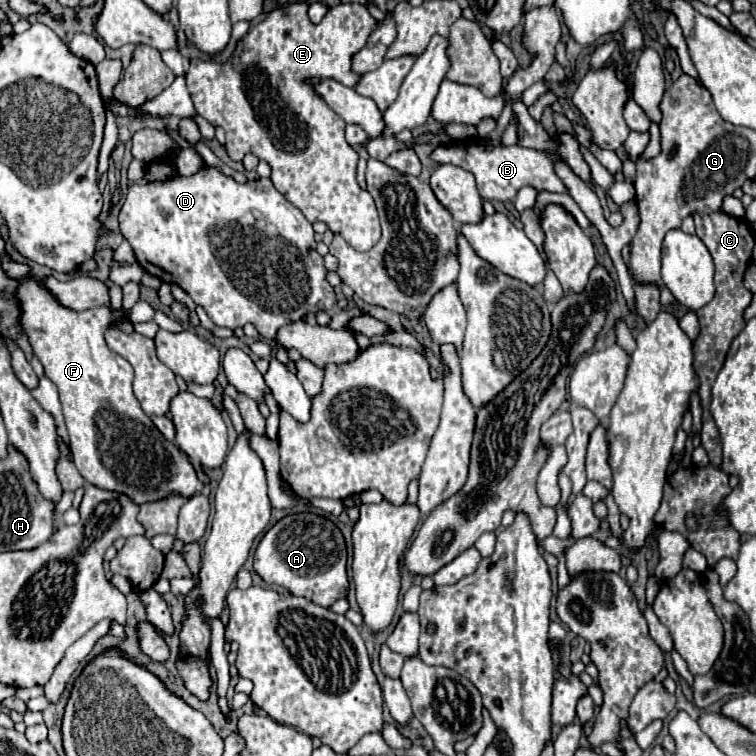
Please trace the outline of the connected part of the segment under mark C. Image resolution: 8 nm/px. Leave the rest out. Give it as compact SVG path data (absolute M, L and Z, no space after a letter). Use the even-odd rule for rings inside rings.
M722 210L712 212L712 214L694 214L692 218L696 222L696 236L706 244L708 252L714 258L714 266L716 266L716 274L714 274L716 294L714 294L710 304L696 310L696 316L700 320L700 334L694 342L694 370L696 370L696 376L700 380L698 394L700 394L702 410L704 410L704 416L702 416L702 446L708 452L710 464L720 468L720 464L722 464L722 442L720 442L718 428L716 428L716 424L712 420L712 414L710 414L710 388L712 388L712 382L716 380L716 376L718 376L722 364L724 364L724 358L726 358L726 352L728 352L732 340L740 334L740 330L746 324L742 314L744 314L744 308L750 304L752 292L744 288L742 276L744 276L744 270L746 270L746 266L750 264L750 258L752 258L754 234L752 234L748 224L744 224L740 218L734 218L734 216L730 216Z

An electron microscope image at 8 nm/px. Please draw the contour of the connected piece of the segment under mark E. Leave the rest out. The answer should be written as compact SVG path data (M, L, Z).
M292 4L274 10L260 24L256 24L236 46L226 62L190 60L186 84L200 116L210 124L222 126L226 132L226 150L232 160L242 160L252 152L266 160L272 168L272 184L306 216L308 222L324 222L332 232L340 232L344 240L356 250L370 250L380 240L380 222L372 196L356 182L358 154L344 140L344 120L326 106L326 102L306 84L308 78L334 78L344 86L356 86L358 74L350 70L352 56L366 44L376 20L362 4L338 4L326 18L314 26L306 16L308 4Z

